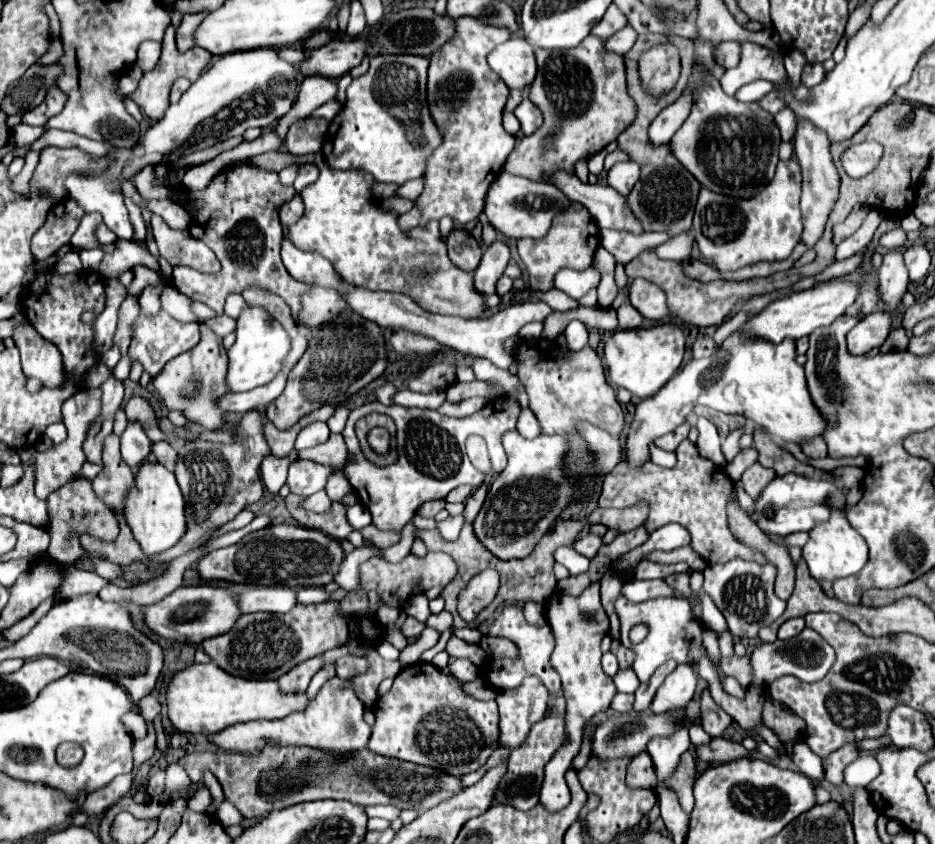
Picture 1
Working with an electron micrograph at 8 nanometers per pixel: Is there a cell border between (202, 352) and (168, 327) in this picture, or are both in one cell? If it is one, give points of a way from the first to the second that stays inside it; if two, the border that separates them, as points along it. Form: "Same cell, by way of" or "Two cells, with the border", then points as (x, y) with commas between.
Two cells, with the border (153, 377), (157, 376), (170, 360), (191, 350), (200, 342), (199, 325)

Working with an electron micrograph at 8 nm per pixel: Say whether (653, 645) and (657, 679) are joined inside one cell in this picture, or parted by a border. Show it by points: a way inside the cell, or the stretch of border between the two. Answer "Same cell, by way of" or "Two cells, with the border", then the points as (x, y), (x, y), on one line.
Two cells, with the border (641, 683), (648, 682), (648, 680), (652, 677), (652, 674), (654, 674), (654, 672), (667, 661), (675, 660), (677, 662), (677, 665)

